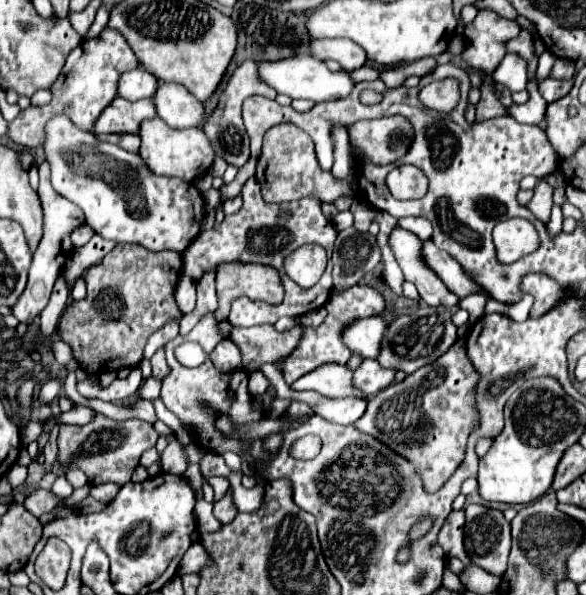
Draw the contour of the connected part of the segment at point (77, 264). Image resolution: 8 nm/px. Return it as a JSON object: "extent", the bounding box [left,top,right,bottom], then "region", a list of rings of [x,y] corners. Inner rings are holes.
{"extent":[65,235,115,287],"region":[[[93,235],[87,245],[73,249],[71,257],[65,263],[65,277],[69,281],[69,287],[73,287],[73,281],[77,277],[81,277],[89,267],[97,265],[113,247],[115,247],[115,243],[107,243],[99,235]]]}

